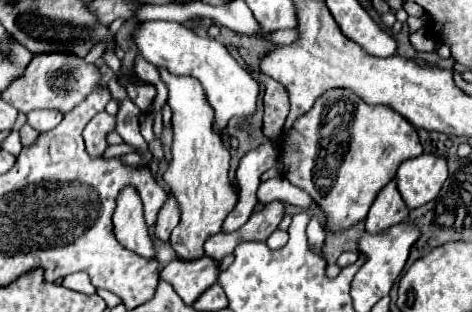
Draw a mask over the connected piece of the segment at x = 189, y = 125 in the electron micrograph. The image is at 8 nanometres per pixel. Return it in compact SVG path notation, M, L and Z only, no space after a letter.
M158 67L158 73L168 87L168 101L166 103L172 109L172 131L174 131L172 161L170 161L166 173L162 175L162 179L170 187L172 195L176 197L176 201L180 205L180 223L174 227L170 243L172 243L172 247L174 247L174 251L180 259L196 259L196 257L204 255L204 249L202 249L204 241L210 235L220 231L224 217L234 209L234 205L238 201L238 195L236 195L236 191L234 191L234 187L230 185L230 179L228 179L232 155L230 155L230 149L224 145L220 133L214 131L214 109L210 107L206 93L204 93L204 87L198 83L198 79L174 75L174 73L166 71L164 67Z

